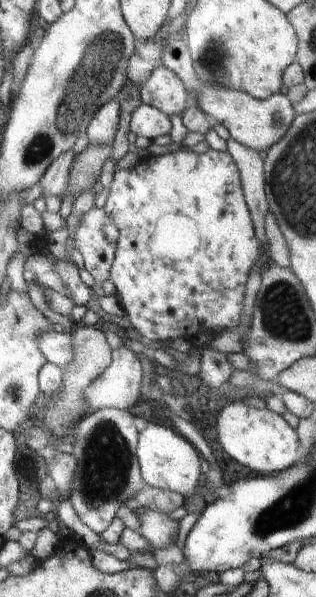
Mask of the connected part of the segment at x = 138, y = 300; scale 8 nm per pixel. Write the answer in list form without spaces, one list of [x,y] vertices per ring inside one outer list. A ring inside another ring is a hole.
[[[210,148],[205,153],[198,154],[194,151],[177,150],[173,153],[166,153],[159,156],[148,156],[141,159],[140,163],[131,169],[116,170],[112,179],[110,193],[106,204],[104,205],[104,213],[116,225],[118,229],[118,243],[116,245],[116,253],[111,265],[110,281],[116,287],[116,297],[125,311],[134,329],[142,335],[146,342],[151,341],[172,341],[173,339],[185,339],[193,345],[193,340],[198,337],[199,333],[217,333],[218,335],[224,329],[232,329],[240,323],[240,315],[244,309],[244,287],[246,287],[246,277],[248,271],[252,271],[256,265],[254,261],[258,259],[260,251],[258,251],[258,237],[252,229],[252,219],[240,189],[240,175],[238,175],[238,167],[227,151],[220,152]]]

